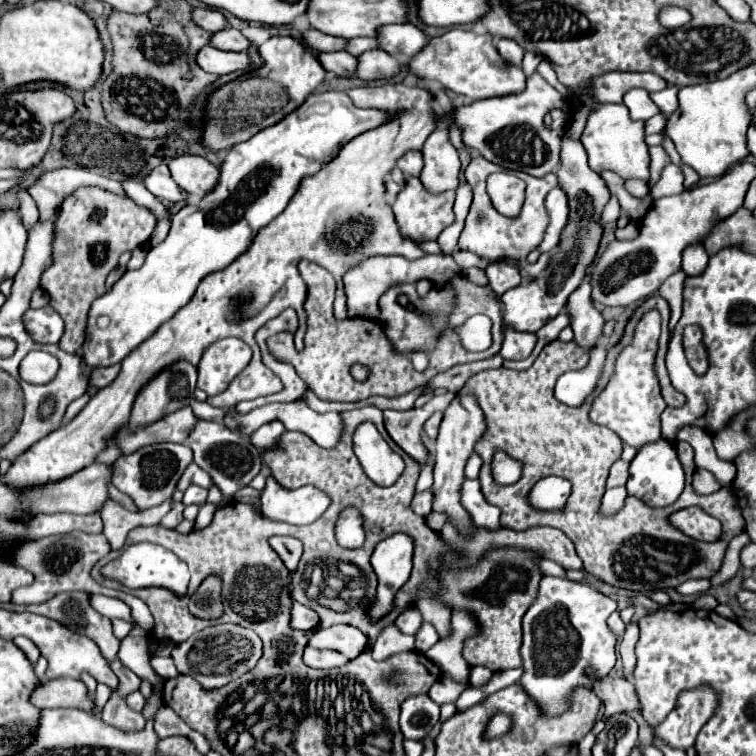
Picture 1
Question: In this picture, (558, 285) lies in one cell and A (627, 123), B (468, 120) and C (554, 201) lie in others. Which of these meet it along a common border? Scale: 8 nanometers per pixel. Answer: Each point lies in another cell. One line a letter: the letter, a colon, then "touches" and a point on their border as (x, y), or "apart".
A: touches (587, 158)
B: touches (560, 152)
C: touches (568, 216)

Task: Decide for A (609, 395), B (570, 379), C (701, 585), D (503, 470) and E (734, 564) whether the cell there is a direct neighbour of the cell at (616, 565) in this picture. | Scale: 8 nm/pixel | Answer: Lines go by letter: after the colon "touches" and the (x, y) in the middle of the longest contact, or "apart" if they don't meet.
A: touches (603, 425)
B: touches (561, 375)
C: touches (691, 578)
D: touches (508, 457)
E: touches (724, 553)

